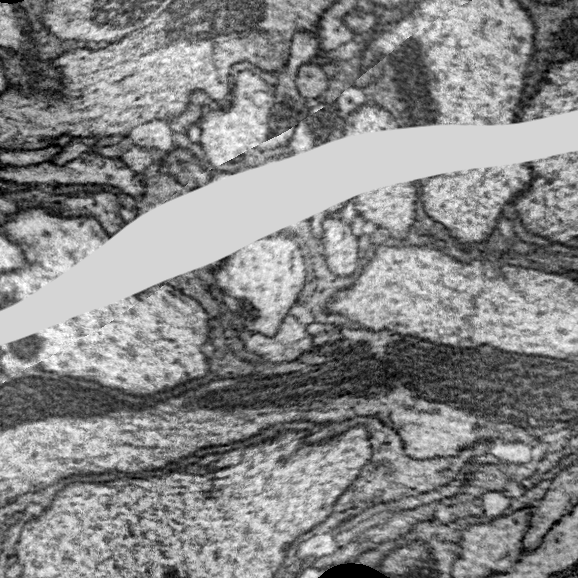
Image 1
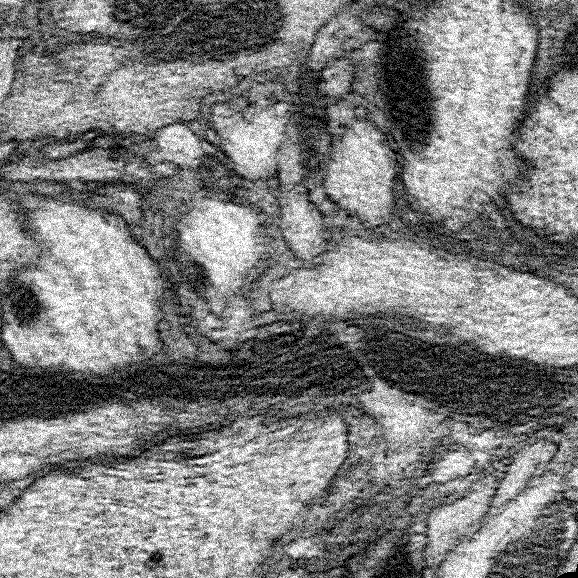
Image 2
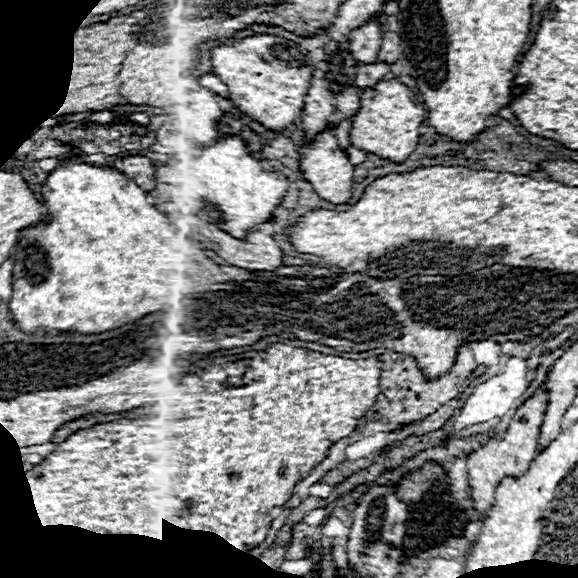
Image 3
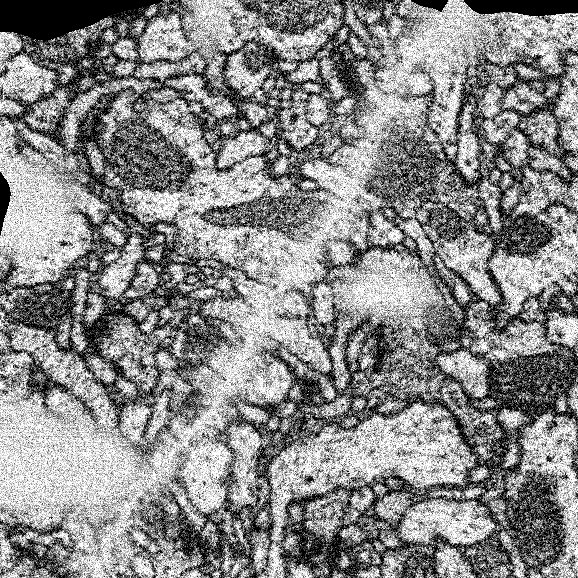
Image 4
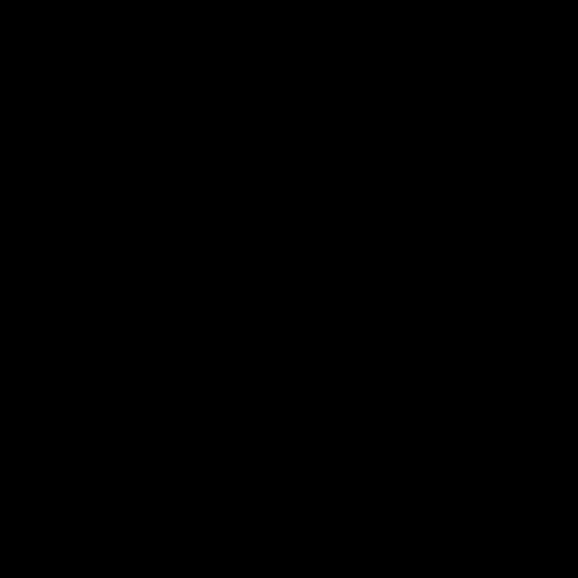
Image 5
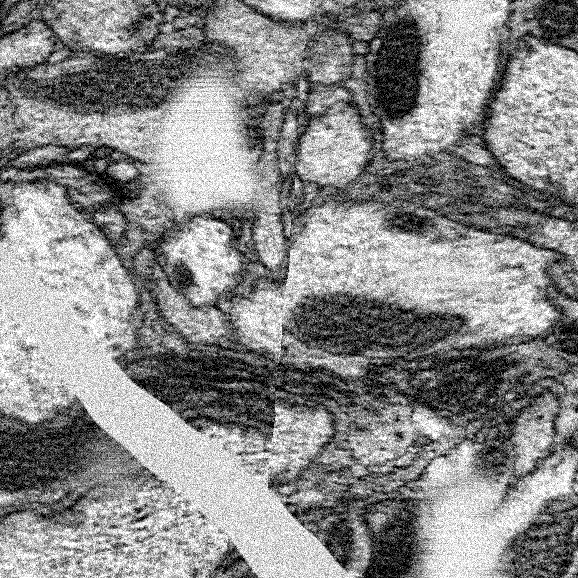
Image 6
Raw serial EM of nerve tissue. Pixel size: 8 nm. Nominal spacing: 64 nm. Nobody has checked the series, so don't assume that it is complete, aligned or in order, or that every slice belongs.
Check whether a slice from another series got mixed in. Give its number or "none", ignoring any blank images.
4

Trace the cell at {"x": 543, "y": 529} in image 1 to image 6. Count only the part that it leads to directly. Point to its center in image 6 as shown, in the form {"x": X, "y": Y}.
{"x": 536, "y": 431}

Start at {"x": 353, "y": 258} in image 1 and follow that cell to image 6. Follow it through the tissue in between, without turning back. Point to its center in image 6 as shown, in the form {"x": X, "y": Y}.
{"x": 267, "y": 233}

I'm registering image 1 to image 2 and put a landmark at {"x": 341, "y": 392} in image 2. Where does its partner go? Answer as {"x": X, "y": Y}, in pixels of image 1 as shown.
{"x": 371, "y": 400}

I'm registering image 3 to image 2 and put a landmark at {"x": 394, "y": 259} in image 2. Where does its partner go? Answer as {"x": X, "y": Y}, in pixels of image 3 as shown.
{"x": 424, "y": 194}

